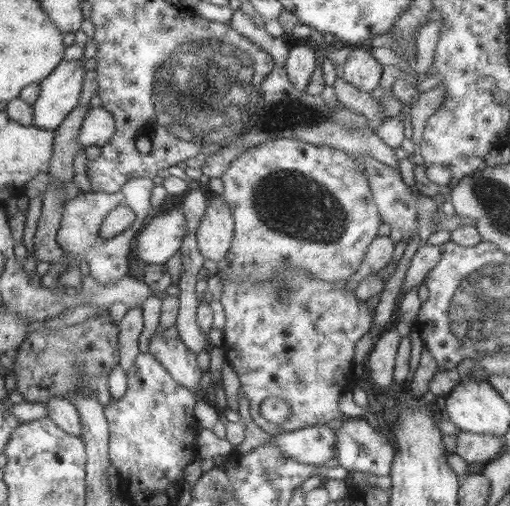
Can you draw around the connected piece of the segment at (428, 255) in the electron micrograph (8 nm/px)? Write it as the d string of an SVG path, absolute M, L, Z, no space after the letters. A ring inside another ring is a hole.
M421 242L411 257L405 277L402 280L401 291L407 292L411 287L423 283L423 279L429 270L435 267L436 261L439 261L441 252L443 252L443 244L433 246Z

